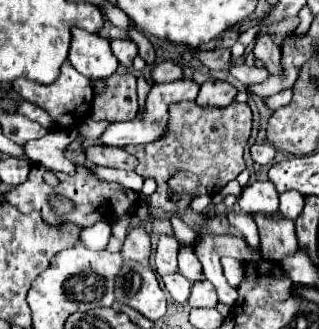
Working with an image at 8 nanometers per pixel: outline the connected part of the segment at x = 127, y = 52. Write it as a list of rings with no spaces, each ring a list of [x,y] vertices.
[[[113,40],[111,50],[121,66],[125,66],[125,68],[133,66],[133,58],[137,56],[137,46],[131,40]]]

